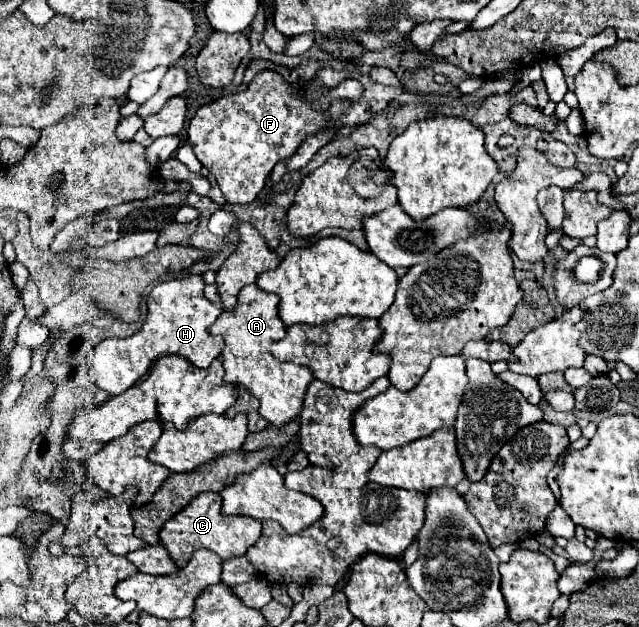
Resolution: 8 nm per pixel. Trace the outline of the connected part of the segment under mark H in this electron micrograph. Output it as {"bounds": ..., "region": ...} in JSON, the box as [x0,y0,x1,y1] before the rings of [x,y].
{"bounds":[89,275,221,395],"region":[[[187,275],[181,279],[163,281],[149,293],[149,313],[143,327],[131,337],[111,337],[95,347],[89,363],[89,379],[109,395],[119,395],[133,387],[151,367],[151,363],[163,355],[181,355],[195,367],[207,369],[213,359],[221,355],[221,341],[209,333],[209,327],[217,321],[221,309],[203,295],[203,277]]]}

